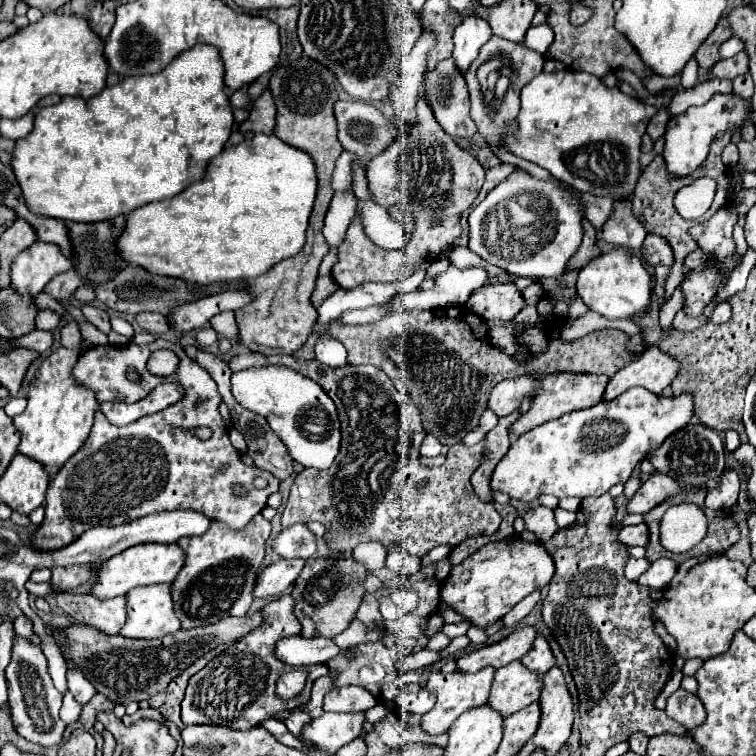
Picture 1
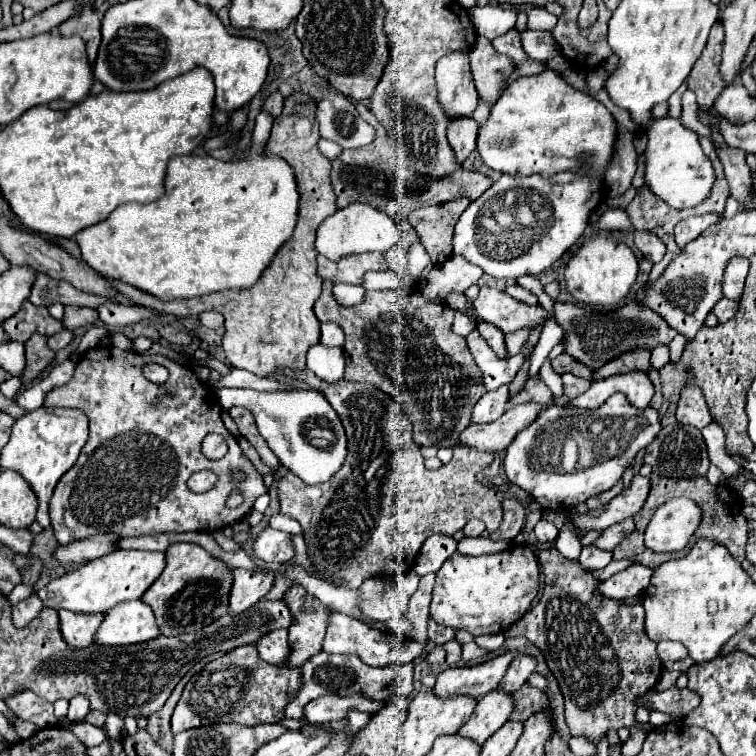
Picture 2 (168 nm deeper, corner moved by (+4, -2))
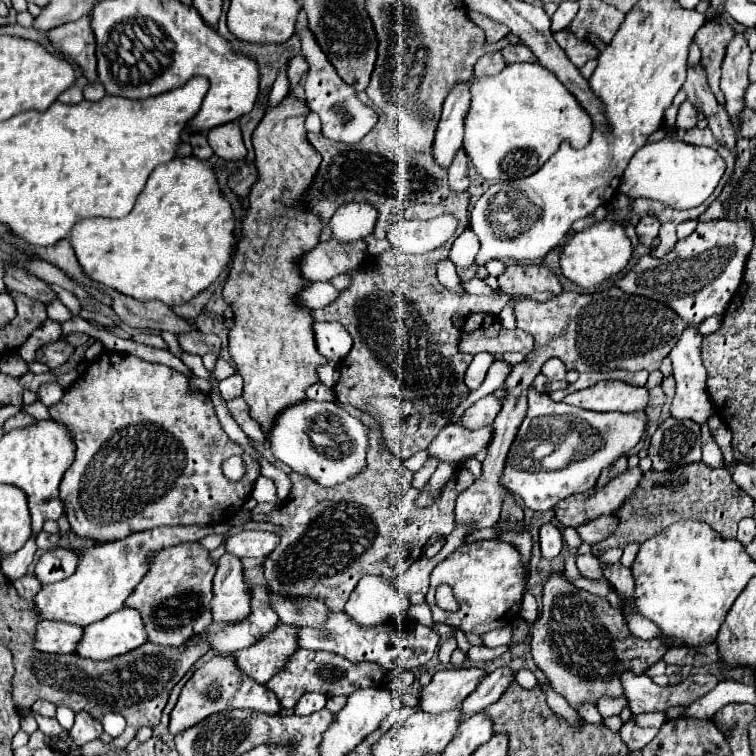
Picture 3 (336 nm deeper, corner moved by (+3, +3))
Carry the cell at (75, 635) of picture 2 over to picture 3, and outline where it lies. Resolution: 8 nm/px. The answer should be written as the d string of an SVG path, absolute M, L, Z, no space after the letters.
M43 621L37 625L35 649L47 653L73 653L83 637L83 627L65 621Z

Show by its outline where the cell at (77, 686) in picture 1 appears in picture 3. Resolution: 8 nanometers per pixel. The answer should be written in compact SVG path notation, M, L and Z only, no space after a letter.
M85 711L75 713L75 723L73 723L69 735L77 745L85 745L89 741L95 741L95 739L99 739L101 733L103 733L103 727L101 727L99 719L93 719Z

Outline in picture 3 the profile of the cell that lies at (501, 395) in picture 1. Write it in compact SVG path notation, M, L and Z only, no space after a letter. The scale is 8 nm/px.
M487 395L477 403L473 403L469 409L465 409L465 413L461 415L461 423L467 429L481 429L485 425L491 425L499 411L501 411L501 399L495 395Z

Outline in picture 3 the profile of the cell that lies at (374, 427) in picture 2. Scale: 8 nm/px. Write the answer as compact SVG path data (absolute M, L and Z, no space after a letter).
M371 397L371 399L369 399L369 407L371 407L371 417L373 417L373 421L375 421L375 427L369 427L367 465L365 465L365 469L363 469L361 473L353 475L351 479L347 479L347 481L341 483L341 485L327 487L327 489L323 489L321 485L317 485L313 479L301 477L301 475L297 475L297 473L289 473L289 479L291 479L291 491L289 491L289 497L285 499L285 505L281 507L281 511L275 511L275 513L269 513L269 515L253 515L253 521L265 521L265 519L269 519L271 523L277 523L277 525L283 525L283 527L285 527L285 531L279 533L281 543L279 543L277 549L275 549L275 551L265 559L265 565L263 565L263 569L265 569L265 577L267 577L267 583L269 583L269 591L279 593L279 595L289 595L289 597L301 597L301 595L307 595L307 597L325 597L325 599L327 599L325 605L327 605L331 611L343 611L343 607L345 607L345 603L349 601L349 595L351 595L351 591L355 589L359 577L371 573L371 575L383 575L383 577L395 579L397 575L405 573L405 571L407 571L407 569L409 569L409 567L411 567L411 565L421 557L421 553L423 553L423 545L429 541L431 535L443 535L443 537L447 537L449 533L453 533L453 529L455 529L455 513L453 513L453 509L455 509L455 499L457 499L457 495L459 495L461 491L465 491L465 489L473 483L473 475L471 475L471 473L469 473L461 463L455 465L455 471L453 471L453 475L449 477L449 481L443 485L441 495L439 495L437 499L433 499L427 507L419 507L419 505L417 505L417 497L421 495L423 489L415 489L413 483L411 483L415 471L407 469L407 467L403 465L403 459L395 457L395 455L391 455L387 449L383 449L383 423L389 423L391 427L399 427L403 433L409 433L409 431L417 431L417 425L419 425L419 423L417 423L417 415L413 415L413 411L407 413L407 411L403 409L403 401L393 399L393 397Z

